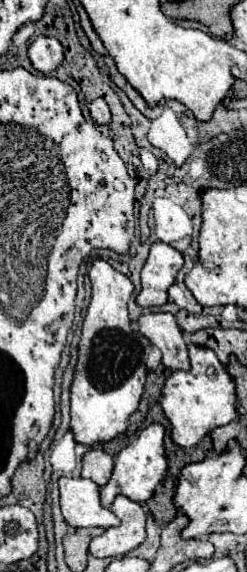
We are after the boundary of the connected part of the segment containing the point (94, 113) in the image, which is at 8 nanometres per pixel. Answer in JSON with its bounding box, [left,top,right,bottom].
[89,98,111,124]

